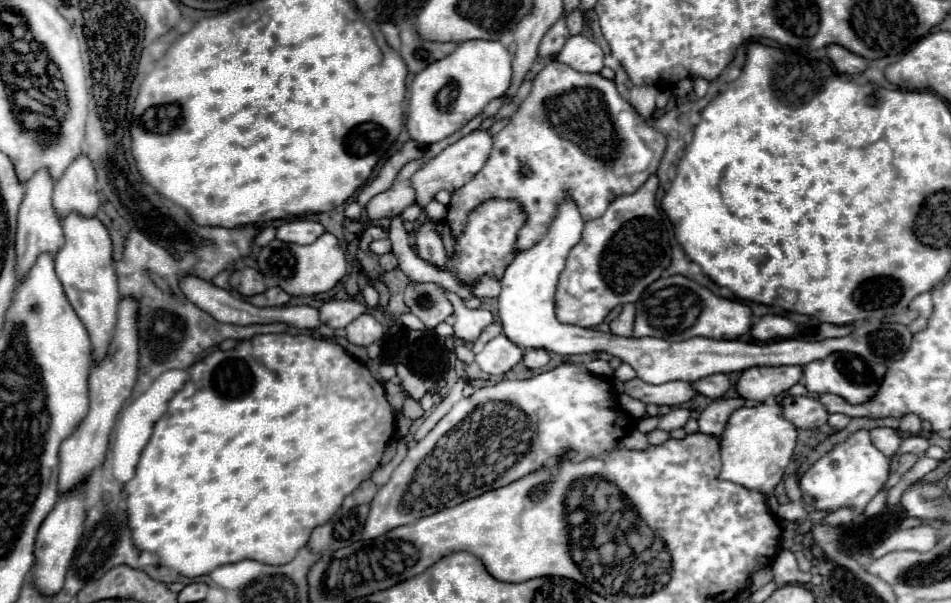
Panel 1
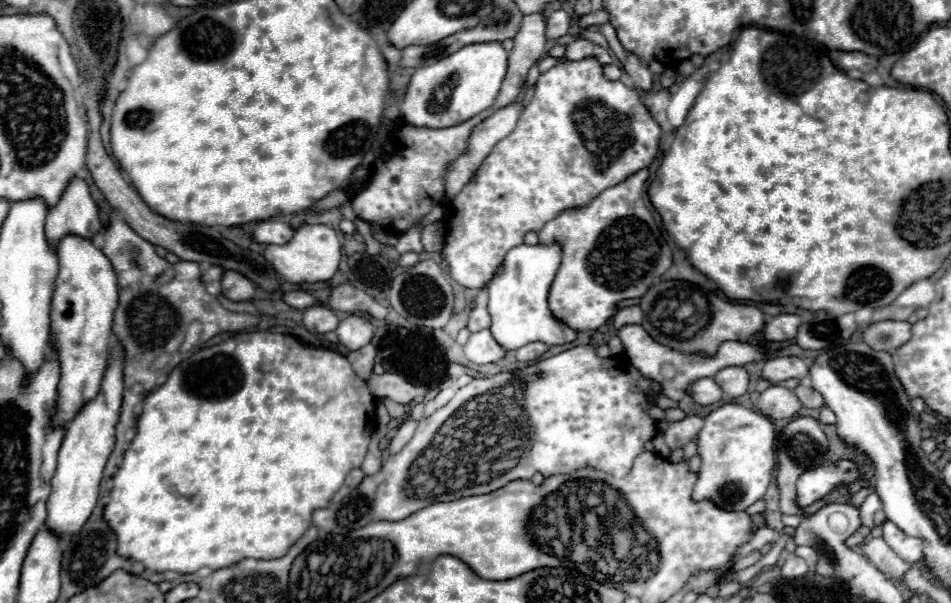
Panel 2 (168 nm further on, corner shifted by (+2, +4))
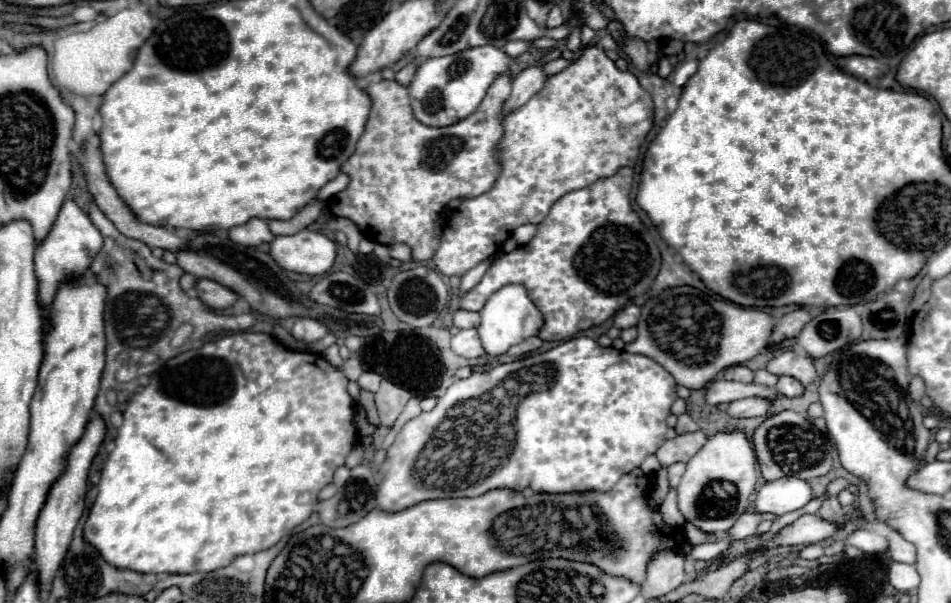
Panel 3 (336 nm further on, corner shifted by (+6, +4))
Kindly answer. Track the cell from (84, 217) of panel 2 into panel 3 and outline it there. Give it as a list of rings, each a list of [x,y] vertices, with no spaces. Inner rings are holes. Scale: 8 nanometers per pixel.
[[[66,200],[60,208],[60,214],[54,222],[54,226],[50,228],[50,232],[46,234],[46,238],[38,244],[36,248],[36,276],[40,282],[40,292],[38,298],[44,306],[44,312],[48,314],[54,292],[58,288],[58,284],[62,282],[64,276],[82,276],[88,272],[92,258],[98,254],[98,250],[102,248],[102,236],[100,230],[92,224],[90,216],[74,202],[74,200]]]

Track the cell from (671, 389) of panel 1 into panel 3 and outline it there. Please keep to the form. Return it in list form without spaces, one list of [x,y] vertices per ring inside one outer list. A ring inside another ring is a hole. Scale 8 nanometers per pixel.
[[[712,380],[706,386],[706,404],[718,406],[722,402],[734,402],[748,396],[768,396],[778,398],[778,394],[772,388],[758,386],[758,384],[740,384],[740,382],[728,382],[728,380]]]

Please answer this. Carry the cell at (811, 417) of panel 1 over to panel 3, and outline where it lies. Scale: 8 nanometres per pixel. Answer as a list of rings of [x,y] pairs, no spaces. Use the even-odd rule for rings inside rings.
[[[742,398],[728,406],[728,414],[734,418],[758,418],[772,412],[776,400],[772,398]]]

